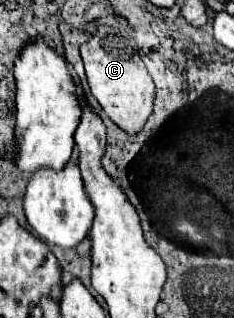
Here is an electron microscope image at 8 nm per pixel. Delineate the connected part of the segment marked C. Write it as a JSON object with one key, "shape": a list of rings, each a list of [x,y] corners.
{"shape":[[[100,27],[92,39],[80,45],[80,55],[86,67],[86,77],[90,83],[90,91],[104,109],[104,113],[126,133],[138,133],[146,119],[152,113],[154,99],[154,83],[138,55],[136,43],[132,39],[124,39],[114,33],[112,27]]]}

